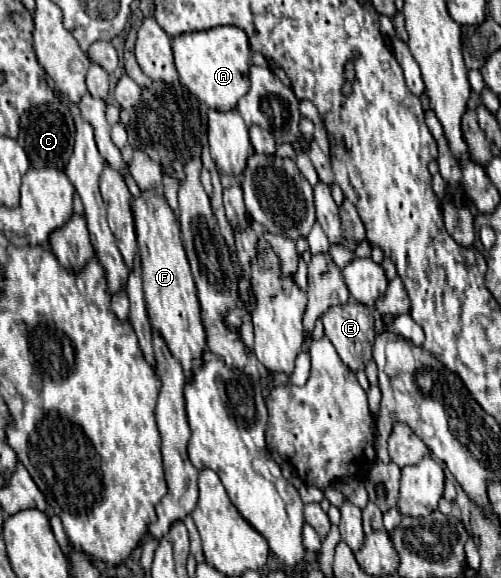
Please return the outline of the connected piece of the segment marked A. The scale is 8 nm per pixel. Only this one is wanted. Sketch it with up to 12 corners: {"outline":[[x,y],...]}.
{"outline":[[237,26],[173,38],[181,82],[227,112],[249,92]]}

